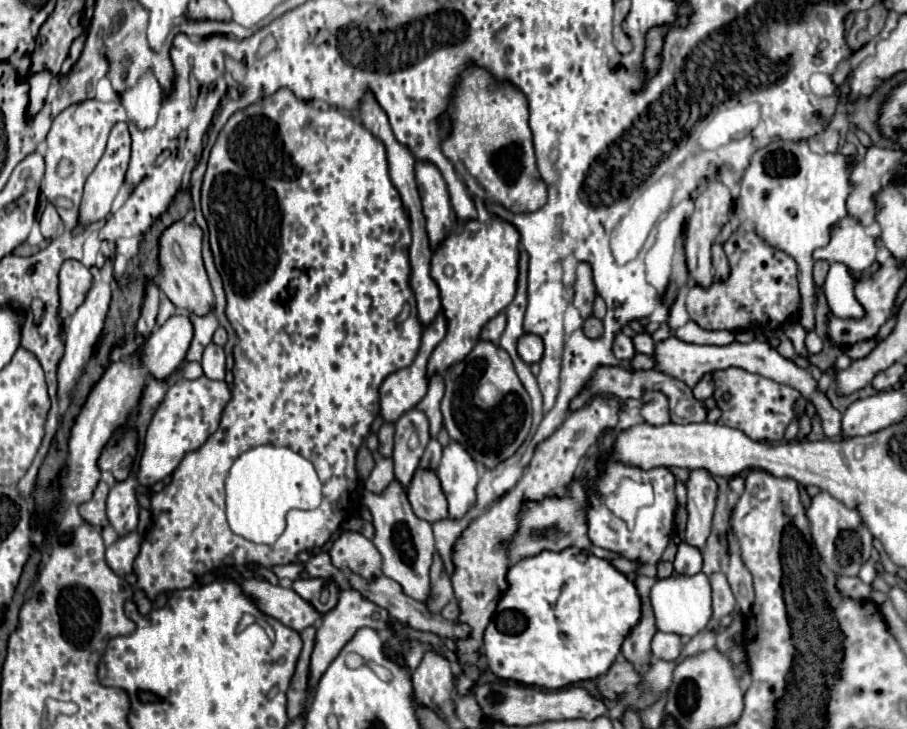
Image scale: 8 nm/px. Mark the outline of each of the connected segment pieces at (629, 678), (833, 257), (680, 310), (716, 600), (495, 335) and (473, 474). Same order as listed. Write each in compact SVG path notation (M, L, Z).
M618 660L608 674L598 678L598 694L606 700L612 700L628 692L628 686L636 686L642 680L642 674L626 660Z
M846 216L832 226L828 246L818 248L814 260L844 262L856 272L866 272L876 260L876 242L860 222Z
M682 289L670 310L668 319L670 338L664 340L664 342L656 342L656 344L654 344L654 354L652 354L654 360L656 360L654 370L664 372L664 374L668 374L668 376L672 376L672 378L682 380L688 388L694 388L694 386L700 382L700 378L702 378L704 374L710 374L712 370L726 370L726 368L730 368L730 366L738 366L738 368L744 368L744 370L748 370L748 372L756 372L756 374L766 376L766 378L770 378L770 380L774 380L774 382L780 382L780 384L786 384L786 386L796 388L796 390L800 392L800 396L802 396L806 402L812 402L812 404L816 406L816 412L818 412L818 416L820 416L820 420L822 420L822 428L824 428L826 438L828 438L828 440L834 440L834 442L844 440L842 428L840 428L840 418L842 418L842 414L830 404L828 396L818 388L818 380L812 378L812 374L810 374L808 368L802 368L802 366L798 366L796 362L784 358L784 356L782 356L780 352L776 352L768 342L758 342L758 340L754 340L754 342L750 342L750 344L732 342L732 344L728 344L728 346L698 346L698 344L688 344L688 342L678 340L675 336L676 330L684 326L690 320L685 307L685 293L687 293L687 290Z
M714 572L710 576L710 582L712 582L712 610L714 610L714 616L708 624L708 628L714 628L718 626L718 620L726 614L732 614L734 606L736 606L736 600L734 600L734 594L730 590L730 584L724 576L724 572Z
M500 312L498 316L494 316L494 318L484 326L484 332L480 334L480 338L482 338L482 340L492 340L494 344L498 344L504 328L506 328L506 314Z
M450 440L450 444L444 446L438 476L448 498L448 514L452 518L464 516L464 512L468 512L476 500L478 468L470 452L460 442Z

